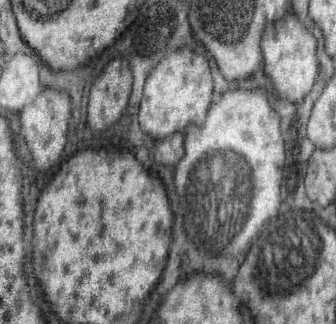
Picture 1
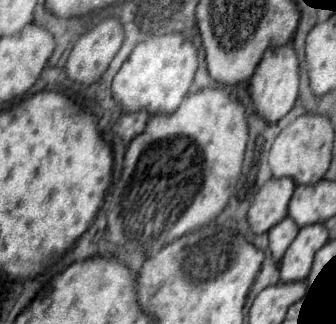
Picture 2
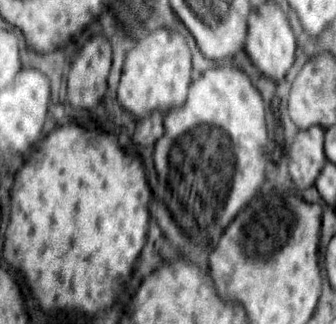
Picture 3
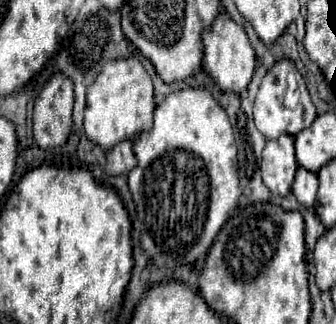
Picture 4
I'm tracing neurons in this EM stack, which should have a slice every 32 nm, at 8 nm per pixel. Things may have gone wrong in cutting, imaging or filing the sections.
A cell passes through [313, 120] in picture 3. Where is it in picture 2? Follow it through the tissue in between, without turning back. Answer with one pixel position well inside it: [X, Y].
[303, 152]

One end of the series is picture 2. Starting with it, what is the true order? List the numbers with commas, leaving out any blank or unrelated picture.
2, 3, 4, 1

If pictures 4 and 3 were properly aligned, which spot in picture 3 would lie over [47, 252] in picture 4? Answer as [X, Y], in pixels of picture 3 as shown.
[64, 210]

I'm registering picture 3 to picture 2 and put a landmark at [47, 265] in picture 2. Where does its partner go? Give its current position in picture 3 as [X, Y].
[119, 292]

